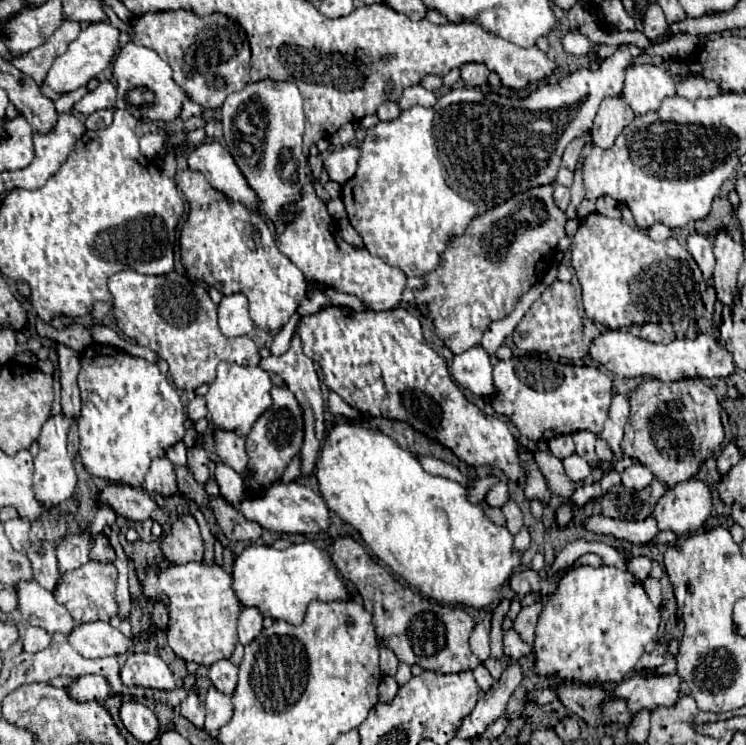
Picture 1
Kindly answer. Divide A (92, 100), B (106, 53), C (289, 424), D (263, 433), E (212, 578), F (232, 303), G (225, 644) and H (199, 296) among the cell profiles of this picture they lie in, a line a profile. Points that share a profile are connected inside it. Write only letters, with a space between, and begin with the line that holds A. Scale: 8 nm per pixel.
A
B
C D
E G
F
H

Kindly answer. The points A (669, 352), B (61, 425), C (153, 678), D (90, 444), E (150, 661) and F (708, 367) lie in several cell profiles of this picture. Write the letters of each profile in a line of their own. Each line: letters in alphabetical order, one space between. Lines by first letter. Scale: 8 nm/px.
A F
B
C E
D

